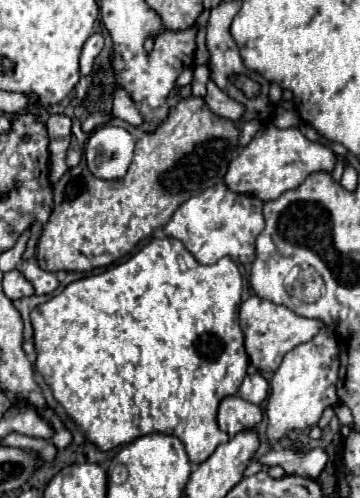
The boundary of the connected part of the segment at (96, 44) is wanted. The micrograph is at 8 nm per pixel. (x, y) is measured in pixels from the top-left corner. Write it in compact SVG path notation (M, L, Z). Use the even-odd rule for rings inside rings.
M93 34L87 42L85 42L85 46L83 46L83 52L81 52L81 62L79 62L79 72L81 72L81 76L87 76L89 72L91 72L91 68L93 68L93 60L97 58L97 54L101 52L101 48L103 48L103 36L101 34Z

